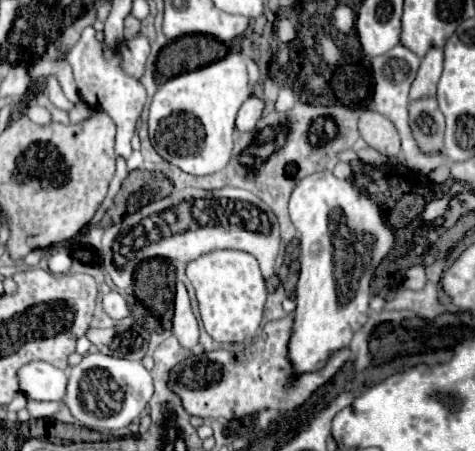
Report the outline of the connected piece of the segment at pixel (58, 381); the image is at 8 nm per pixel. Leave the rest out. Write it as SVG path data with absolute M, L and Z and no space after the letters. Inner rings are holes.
M43 361L29 363L19 371L19 387L29 399L61 401L65 397L67 373Z

